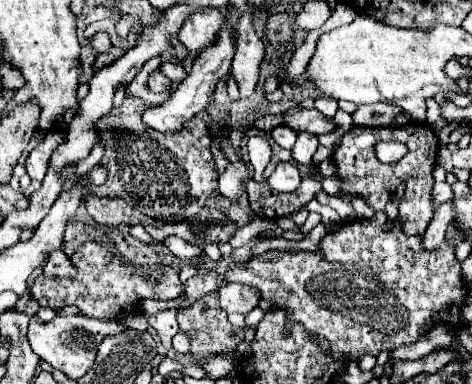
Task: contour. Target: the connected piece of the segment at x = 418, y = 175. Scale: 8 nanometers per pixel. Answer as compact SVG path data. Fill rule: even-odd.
M409 123L405 127L385 127L385 129L371 129L371 127L357 127L351 129L343 139L341 145L337 147L333 159L337 165L337 175L343 179L343 193L353 193L353 195L361 195L367 205L371 205L375 211L383 211L389 197L391 197L391 189L405 185L405 191L409 195L409 219L415 219L417 213L417 221L421 215L421 207L425 203L425 229L429 225L429 221L435 215L435 205L433 205L433 197L431 197L431 189L433 189L433 169L437 163L437 151L439 151L439 139L435 135L435 131L423 123ZM379 141L401 141L407 143L409 151L407 155L391 165L383 165L375 153L373 147Z

